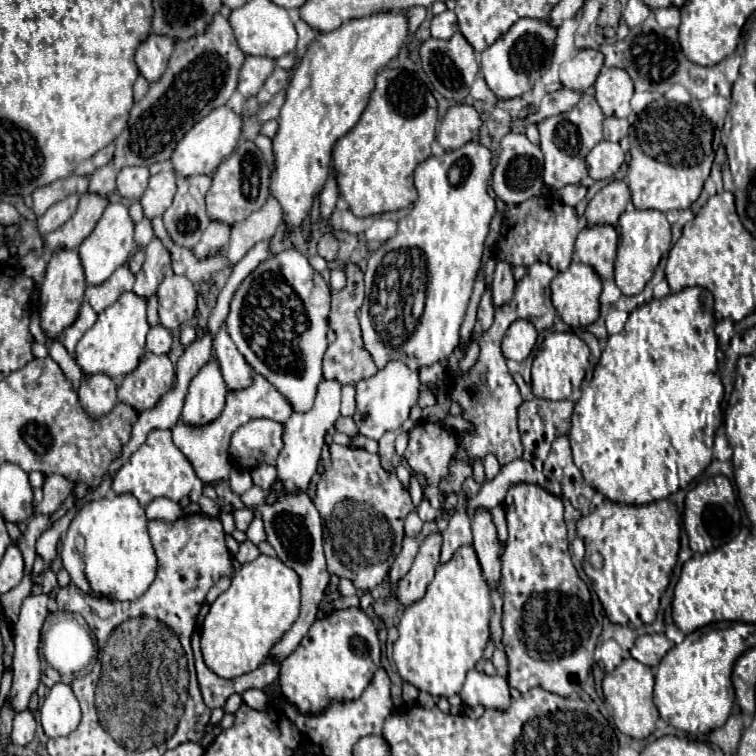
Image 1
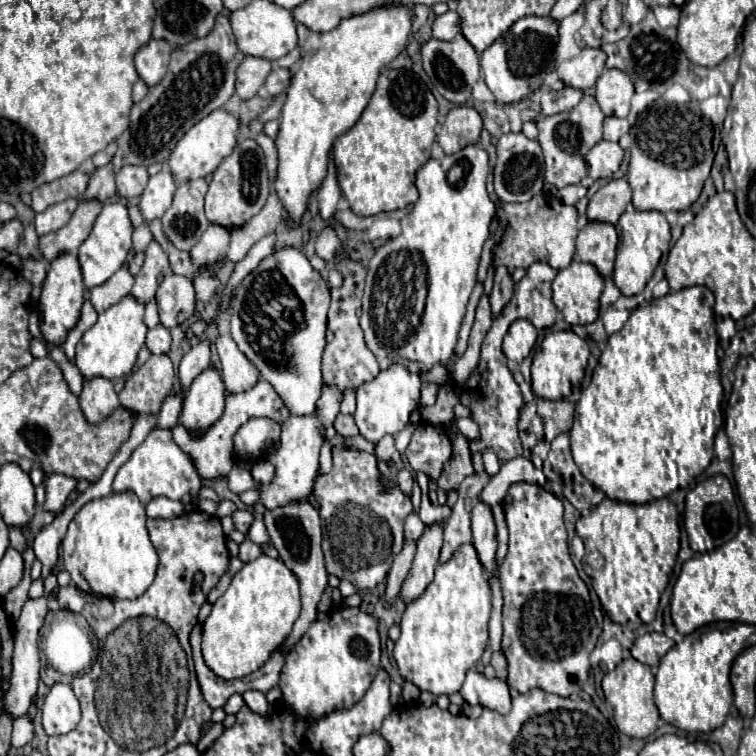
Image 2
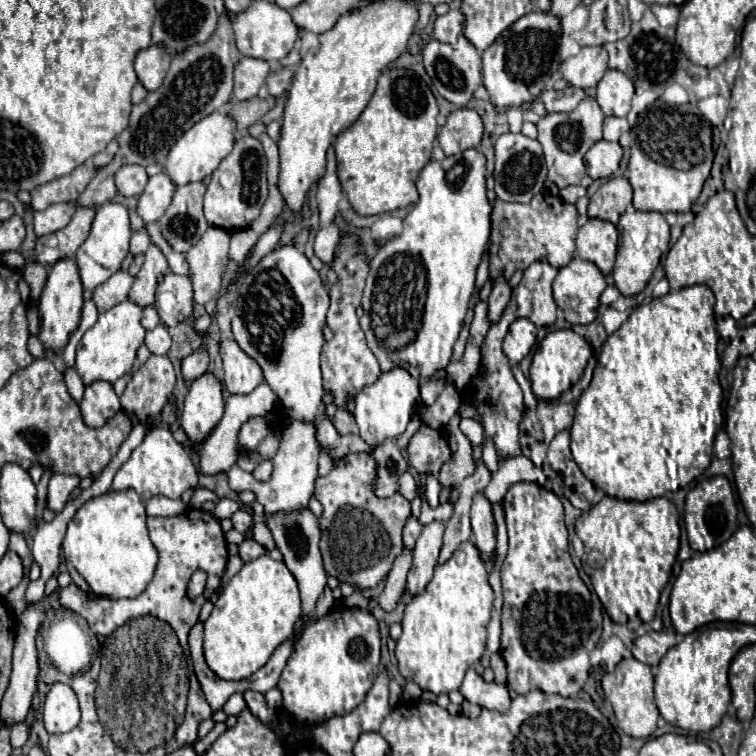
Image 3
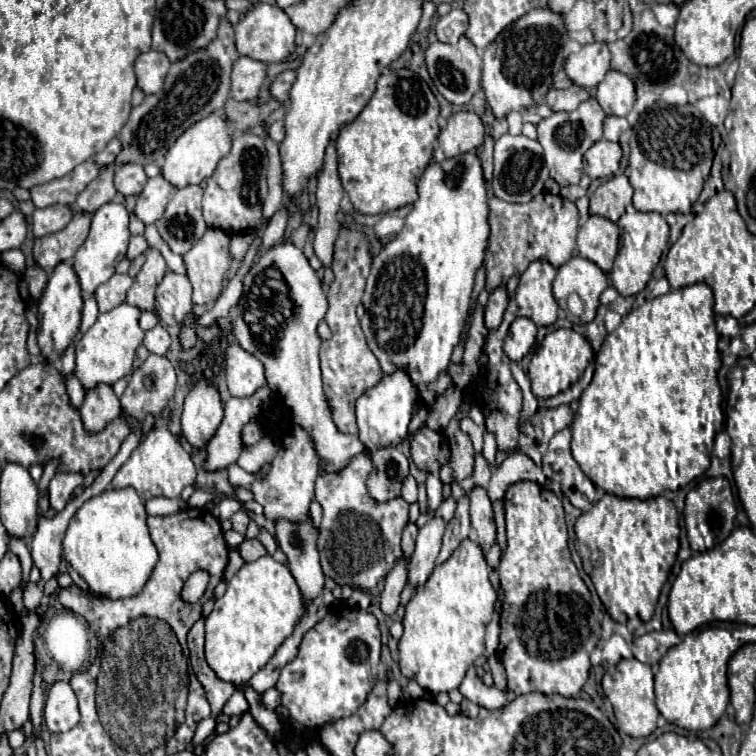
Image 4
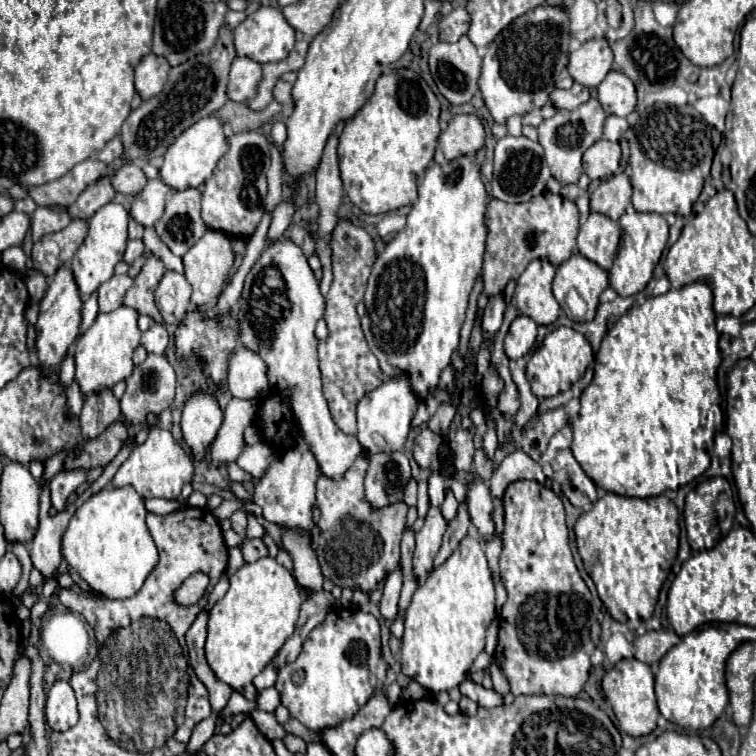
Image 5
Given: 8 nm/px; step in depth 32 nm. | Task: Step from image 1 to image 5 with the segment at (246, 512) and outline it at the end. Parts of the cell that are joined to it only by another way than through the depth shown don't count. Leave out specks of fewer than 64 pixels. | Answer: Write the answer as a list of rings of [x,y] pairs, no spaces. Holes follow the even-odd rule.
[[[236,510],[232,514],[230,522],[232,522],[232,530],[244,538],[246,536],[246,512],[244,510]]]

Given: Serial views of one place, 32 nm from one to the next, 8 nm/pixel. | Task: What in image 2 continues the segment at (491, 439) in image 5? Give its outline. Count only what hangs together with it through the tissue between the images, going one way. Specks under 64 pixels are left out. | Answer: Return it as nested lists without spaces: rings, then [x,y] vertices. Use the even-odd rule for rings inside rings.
[[[486,448],[486,452],[484,452],[484,468],[486,468],[486,472],[490,474],[490,476],[494,476],[496,472],[498,472],[498,468],[500,468],[500,460],[498,460],[498,456],[490,450],[490,448]]]

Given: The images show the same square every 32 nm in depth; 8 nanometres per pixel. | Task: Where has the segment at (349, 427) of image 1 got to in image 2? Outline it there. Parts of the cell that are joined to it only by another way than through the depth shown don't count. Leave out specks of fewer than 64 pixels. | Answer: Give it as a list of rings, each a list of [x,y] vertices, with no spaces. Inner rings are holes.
[[[338,414],[336,420],[334,420],[334,428],[338,434],[342,436],[356,436],[358,434],[358,428],[354,424],[354,418],[352,416],[346,416],[346,414]]]

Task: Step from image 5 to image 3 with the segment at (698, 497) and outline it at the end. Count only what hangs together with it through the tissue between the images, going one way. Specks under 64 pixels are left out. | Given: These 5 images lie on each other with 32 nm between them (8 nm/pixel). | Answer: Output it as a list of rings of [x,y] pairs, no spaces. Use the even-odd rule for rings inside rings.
[[[714,476],[706,478],[696,485],[694,490],[690,490],[686,496],[684,509],[684,523],[690,547],[697,552],[705,552],[712,549],[732,532],[736,532],[736,502],[732,494],[732,486],[724,476]]]

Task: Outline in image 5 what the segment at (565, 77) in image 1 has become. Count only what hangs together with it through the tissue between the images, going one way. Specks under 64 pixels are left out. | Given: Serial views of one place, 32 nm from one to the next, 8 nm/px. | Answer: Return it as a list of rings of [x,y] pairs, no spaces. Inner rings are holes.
[[[592,38],[580,46],[580,50],[570,54],[568,62],[568,72],[570,76],[592,88],[598,86],[604,76],[612,70],[612,60],[614,54],[610,50],[610,44],[606,38]]]

